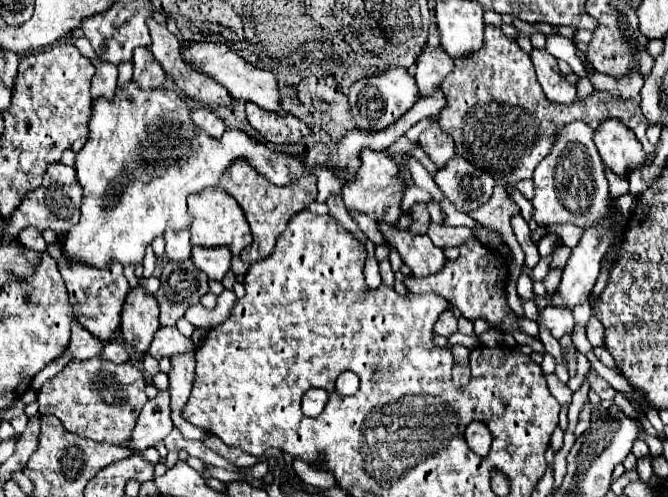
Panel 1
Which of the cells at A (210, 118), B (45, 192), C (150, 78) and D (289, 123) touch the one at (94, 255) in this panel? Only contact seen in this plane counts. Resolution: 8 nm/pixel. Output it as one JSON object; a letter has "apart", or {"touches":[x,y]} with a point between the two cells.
{"A":{"touches":[202,129]},"B":{"touches":[81,201]},"C":{"touches":[146,87]},"D":{"touches":[273,146]}}

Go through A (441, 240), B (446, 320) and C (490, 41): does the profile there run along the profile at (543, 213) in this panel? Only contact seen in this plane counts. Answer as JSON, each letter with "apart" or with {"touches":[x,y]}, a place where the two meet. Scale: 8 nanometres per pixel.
{"A":"apart","B":"apart","C":{"touches":[555,140]}}

